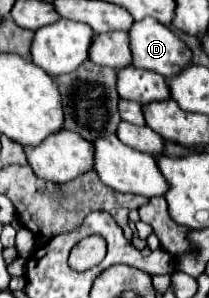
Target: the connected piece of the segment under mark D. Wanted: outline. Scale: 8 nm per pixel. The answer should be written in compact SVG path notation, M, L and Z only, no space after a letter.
M153 18L135 22L129 36L135 68L145 68L165 78L173 78L193 64L191 48L187 48L175 32Z

